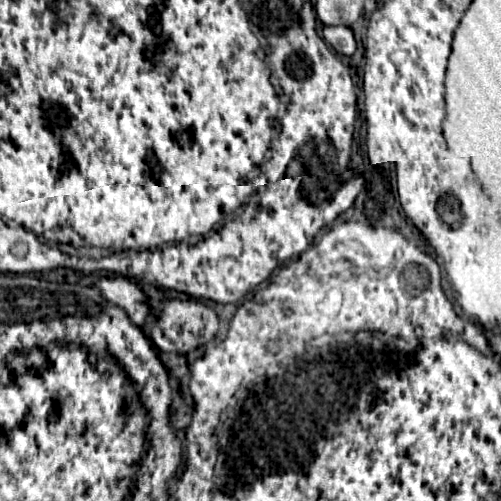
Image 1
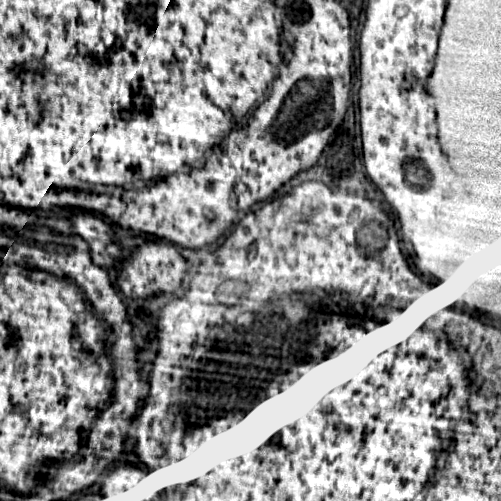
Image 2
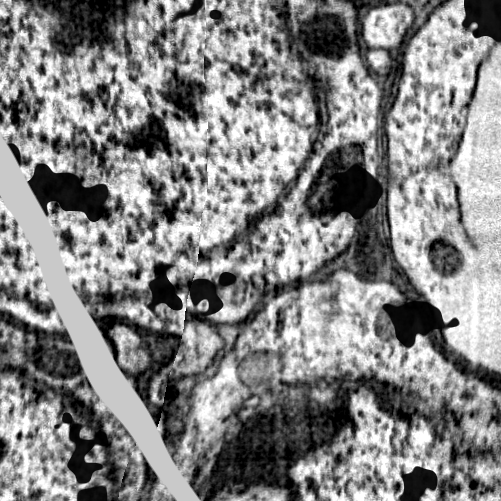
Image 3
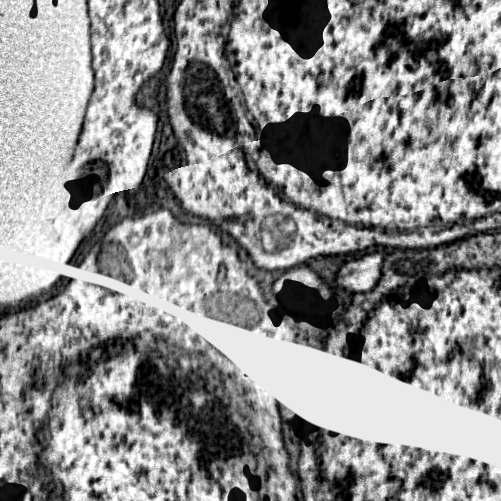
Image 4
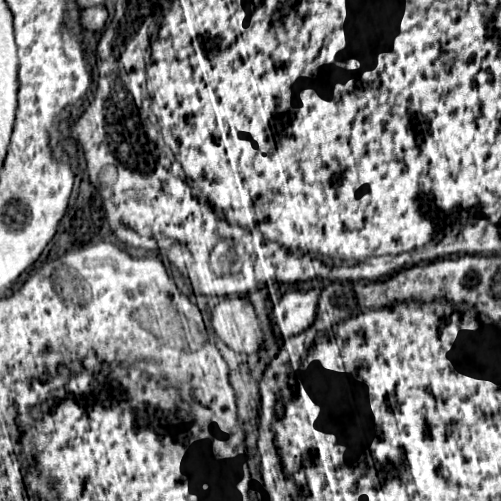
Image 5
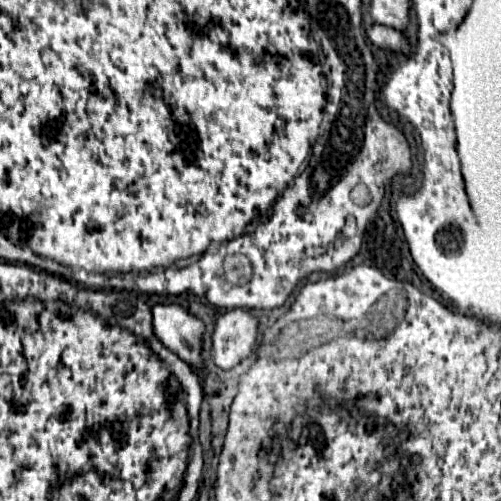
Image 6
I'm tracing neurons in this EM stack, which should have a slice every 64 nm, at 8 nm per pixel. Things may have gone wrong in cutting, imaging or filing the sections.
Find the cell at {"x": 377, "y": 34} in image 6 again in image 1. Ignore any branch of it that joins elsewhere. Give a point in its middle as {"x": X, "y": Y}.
{"x": 342, "y": 39}

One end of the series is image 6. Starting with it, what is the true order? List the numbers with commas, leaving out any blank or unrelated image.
6, 5, 4, 3, 2, 1

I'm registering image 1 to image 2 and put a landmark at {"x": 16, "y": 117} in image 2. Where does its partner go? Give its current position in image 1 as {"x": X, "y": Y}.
{"x": 42, "y": 165}

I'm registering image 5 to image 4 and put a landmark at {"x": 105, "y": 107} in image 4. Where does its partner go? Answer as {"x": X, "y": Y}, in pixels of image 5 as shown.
{"x": 29, "y": 141}

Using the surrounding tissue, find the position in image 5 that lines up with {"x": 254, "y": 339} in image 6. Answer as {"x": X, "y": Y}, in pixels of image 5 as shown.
{"x": 207, "y": 325}

